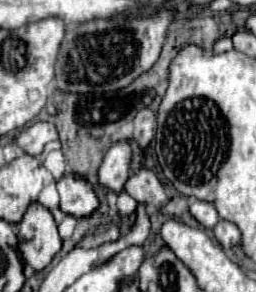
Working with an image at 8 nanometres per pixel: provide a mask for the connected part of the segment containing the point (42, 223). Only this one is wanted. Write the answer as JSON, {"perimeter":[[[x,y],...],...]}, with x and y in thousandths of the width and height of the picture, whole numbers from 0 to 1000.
{"perimeter":[[[152,692],[105,705],[82,760],[66,767],[66,808],[82,877],[129,925],[168,925],[238,849],[207,733]]]}

